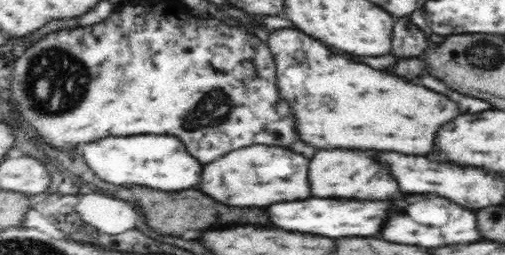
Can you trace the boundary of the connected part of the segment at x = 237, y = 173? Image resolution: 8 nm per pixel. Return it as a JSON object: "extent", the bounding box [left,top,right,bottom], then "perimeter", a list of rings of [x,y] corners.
{"extent":[201,146,313,206],"perimeter":[[[249,146],[207,164],[201,188],[229,206],[271,206],[275,202],[313,198],[311,186],[307,186],[307,170],[309,158],[295,154],[293,150],[277,146]]]}

